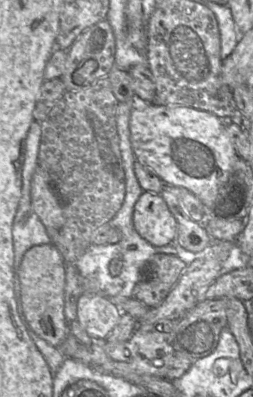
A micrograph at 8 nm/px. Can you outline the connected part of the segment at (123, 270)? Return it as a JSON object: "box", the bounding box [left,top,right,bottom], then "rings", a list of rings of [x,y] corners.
{"box":[76,98,178,298],"rings":[[[136,98],[134,101],[119,102],[116,116],[119,146],[125,172],[126,192],[121,208],[109,224],[113,228],[121,231],[122,238],[116,244],[90,244],[76,261],[76,268],[84,282],[84,286],[86,286],[87,289],[94,290],[87,292],[100,293],[107,298],[133,297],[133,290],[139,281],[142,280],[144,268],[149,258],[159,253],[176,255],[178,250],[177,244],[160,247],[151,245],[139,235],[133,225],[134,206],[141,194],[144,192],[135,175],[134,165],[137,159],[133,152],[130,139],[130,116],[133,108],[135,107]]]}

